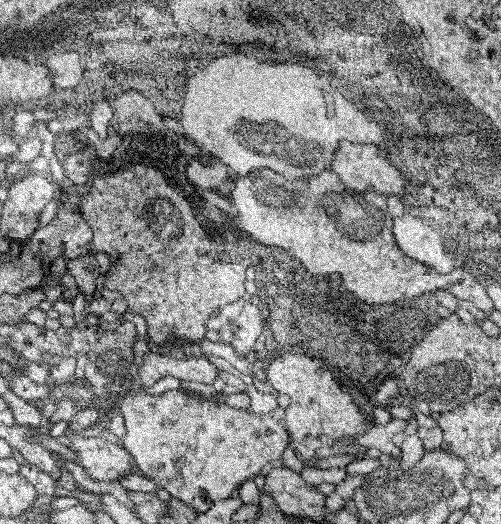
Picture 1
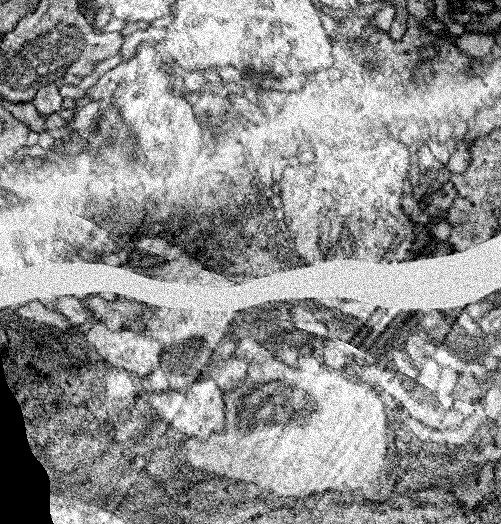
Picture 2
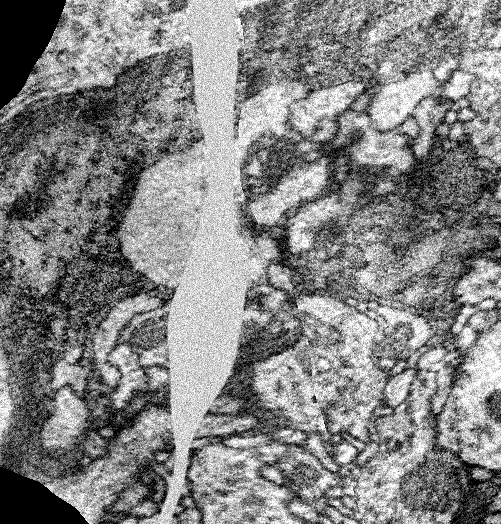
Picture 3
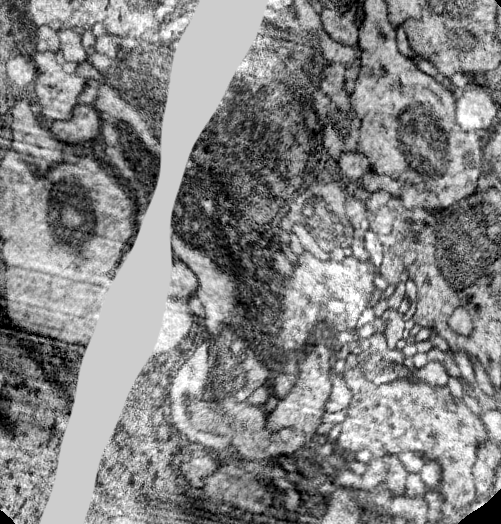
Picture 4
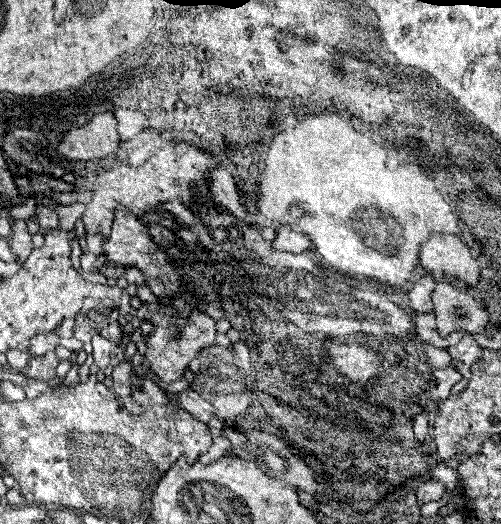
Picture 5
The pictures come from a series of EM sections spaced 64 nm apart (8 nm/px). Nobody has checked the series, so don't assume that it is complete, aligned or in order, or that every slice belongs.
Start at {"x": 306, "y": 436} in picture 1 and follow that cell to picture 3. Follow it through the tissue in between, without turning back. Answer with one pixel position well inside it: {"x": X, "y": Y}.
{"x": 485, "y": 278}

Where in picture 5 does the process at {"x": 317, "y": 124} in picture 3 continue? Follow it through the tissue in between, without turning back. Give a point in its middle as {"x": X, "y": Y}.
{"x": 449, "y": 254}

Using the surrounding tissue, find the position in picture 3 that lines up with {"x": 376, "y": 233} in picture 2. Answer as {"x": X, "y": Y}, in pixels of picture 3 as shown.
{"x": 292, "y": 396}

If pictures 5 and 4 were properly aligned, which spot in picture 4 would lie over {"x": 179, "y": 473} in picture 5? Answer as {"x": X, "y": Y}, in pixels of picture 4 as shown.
{"x": 424, "y": 190}

